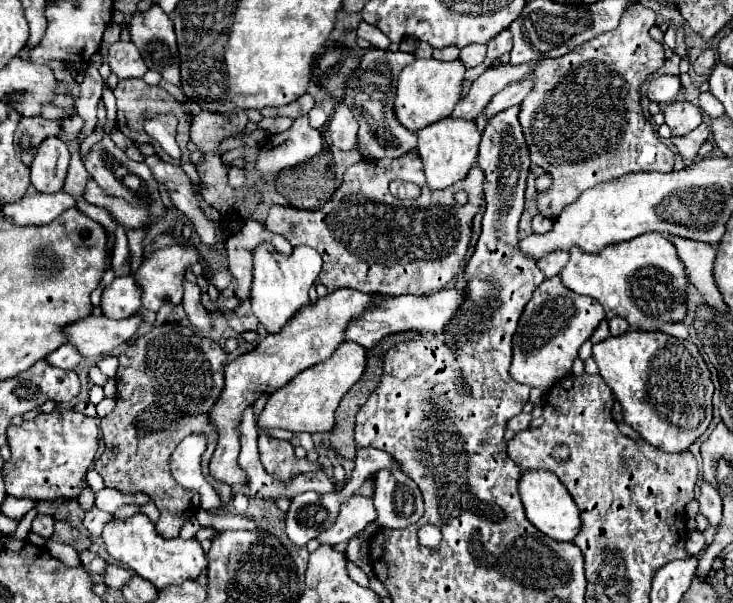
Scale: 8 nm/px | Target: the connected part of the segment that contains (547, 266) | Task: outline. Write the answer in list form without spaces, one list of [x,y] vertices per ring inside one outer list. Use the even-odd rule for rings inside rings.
[[[552,251],[546,257],[538,259],[538,267],[544,271],[546,279],[558,275],[566,263],[568,263],[568,251]]]

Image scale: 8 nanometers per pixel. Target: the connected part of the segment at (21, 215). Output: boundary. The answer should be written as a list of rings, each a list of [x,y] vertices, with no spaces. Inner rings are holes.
[[[34,193],[24,199],[4,205],[4,217],[10,217],[16,225],[48,225],[62,211],[76,207],[76,199],[68,193]]]

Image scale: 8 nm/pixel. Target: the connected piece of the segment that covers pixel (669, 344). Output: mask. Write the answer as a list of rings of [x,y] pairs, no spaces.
[[[628,331],[594,345],[600,375],[622,407],[624,423],[646,443],[666,453],[686,451],[712,421],[710,371],[688,339],[676,339],[658,331]]]

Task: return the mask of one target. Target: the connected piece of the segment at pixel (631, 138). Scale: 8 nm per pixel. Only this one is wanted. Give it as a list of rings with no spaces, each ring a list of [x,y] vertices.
[[[632,3],[624,9],[622,19],[616,29],[602,33],[588,41],[588,45],[576,47],[572,53],[538,63],[530,79],[534,83],[532,91],[520,103],[520,125],[524,139],[530,149],[532,163],[540,165],[548,175],[552,175],[552,187],[545,197],[537,197],[542,215],[556,218],[562,209],[574,203],[586,189],[622,177],[634,171],[660,171],[670,173],[674,167],[674,153],[656,137],[652,125],[642,115],[640,105],[640,85],[646,77],[654,75],[664,65],[664,47],[648,35],[648,29],[654,25],[656,13],[640,3]]]

